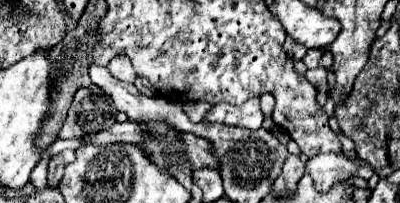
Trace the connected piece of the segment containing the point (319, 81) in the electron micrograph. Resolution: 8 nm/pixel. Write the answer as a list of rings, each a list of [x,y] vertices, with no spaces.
[[[323,67],[309,69],[309,71],[305,73],[305,79],[307,79],[309,83],[313,83],[313,85],[317,87],[319,97],[325,99],[325,95],[327,95],[327,69],[323,69]]]

